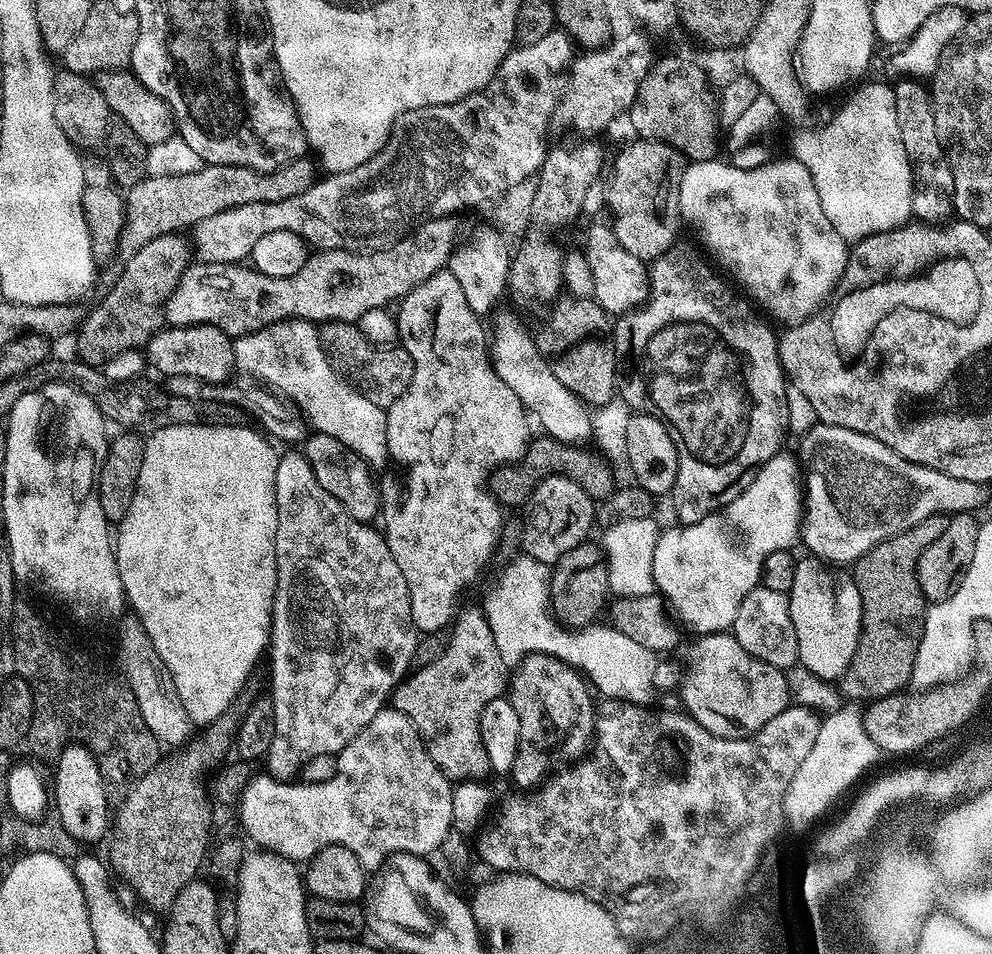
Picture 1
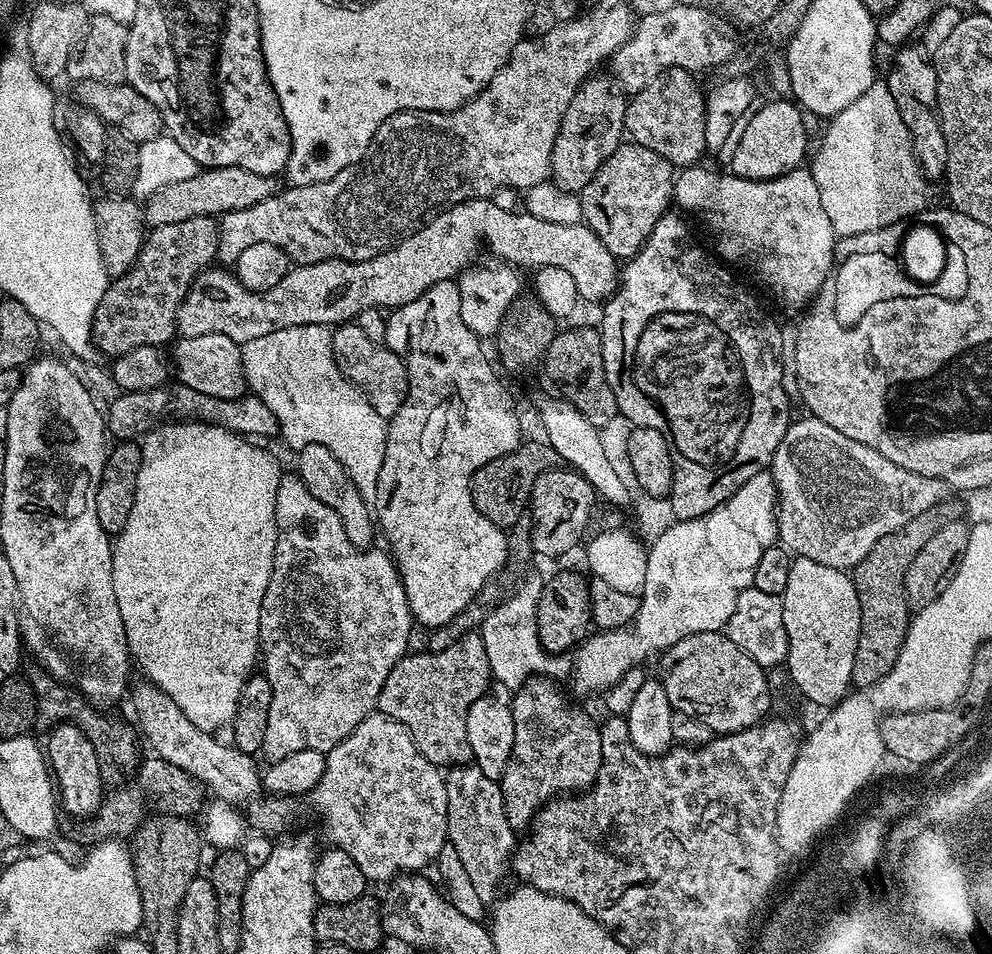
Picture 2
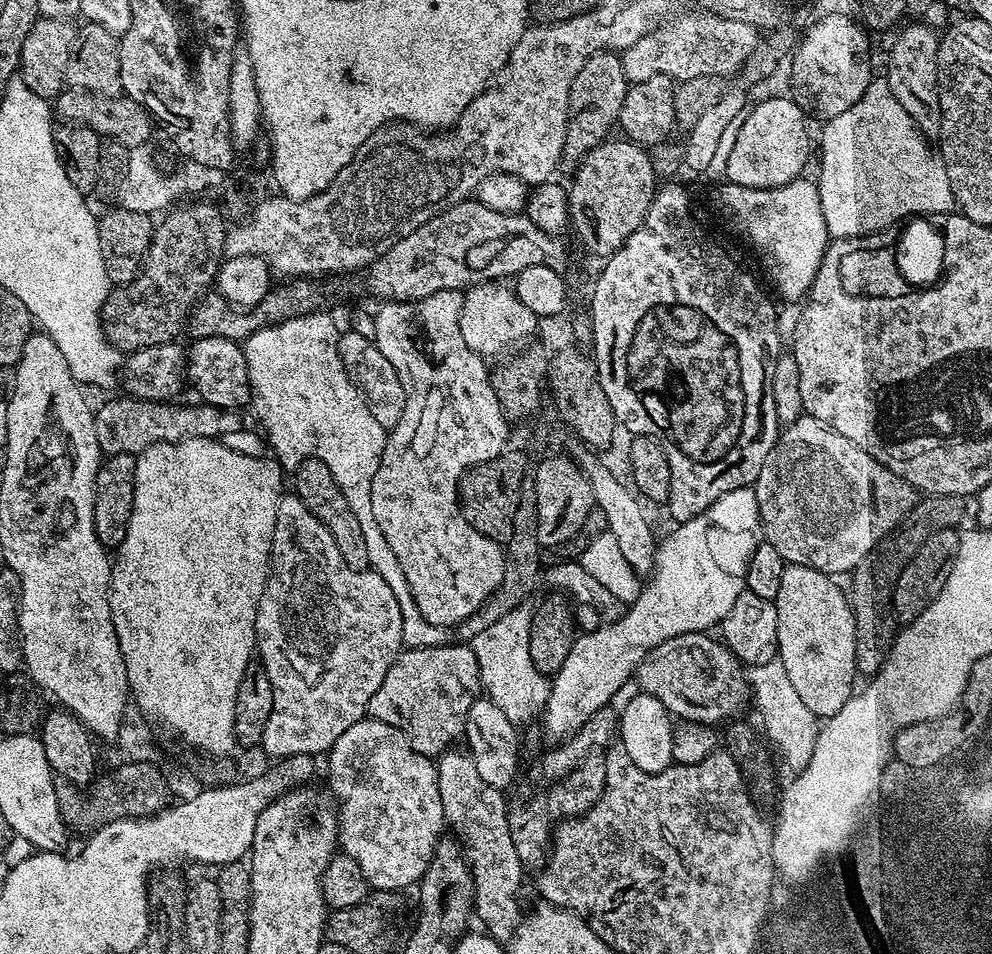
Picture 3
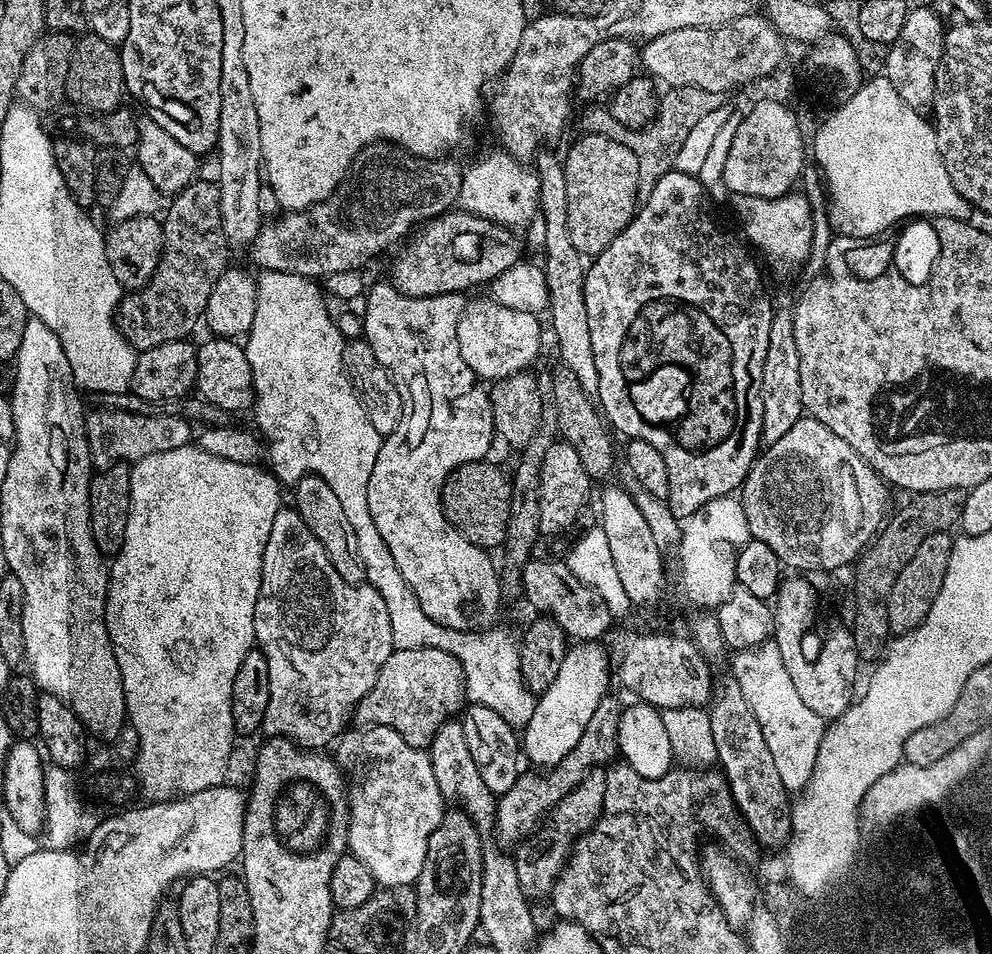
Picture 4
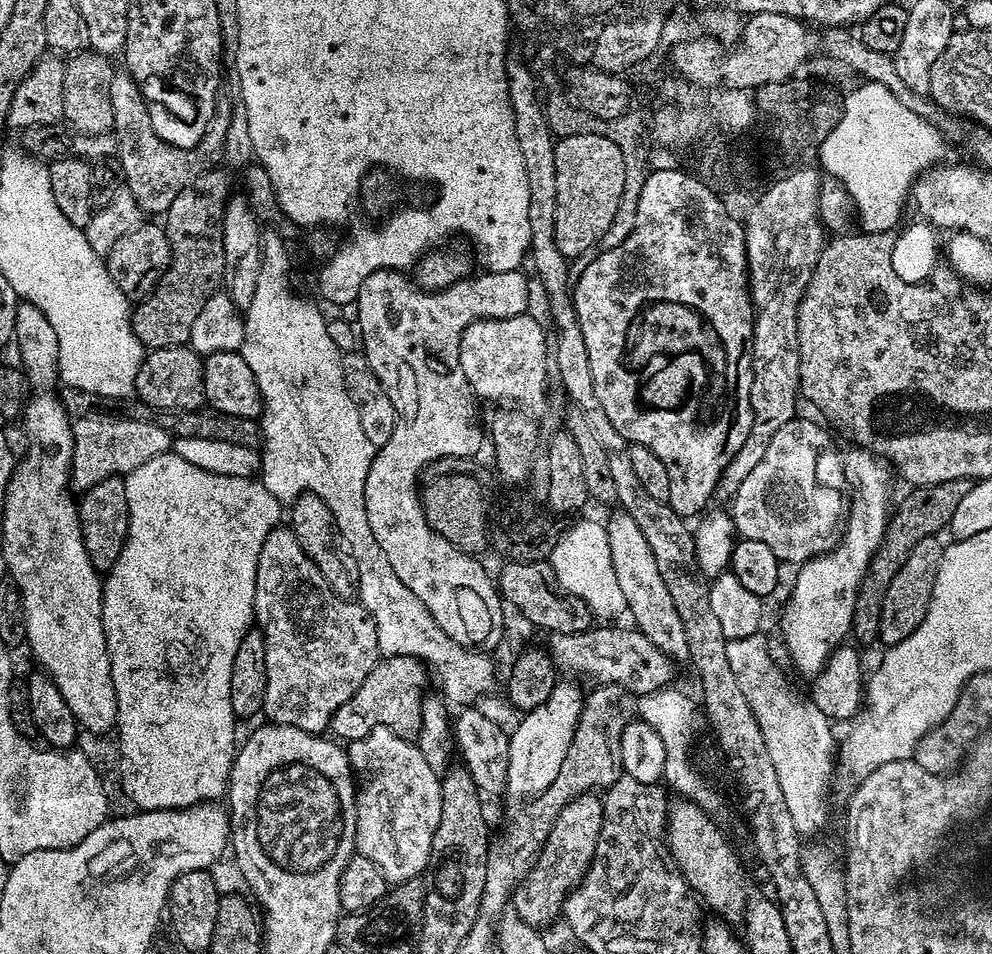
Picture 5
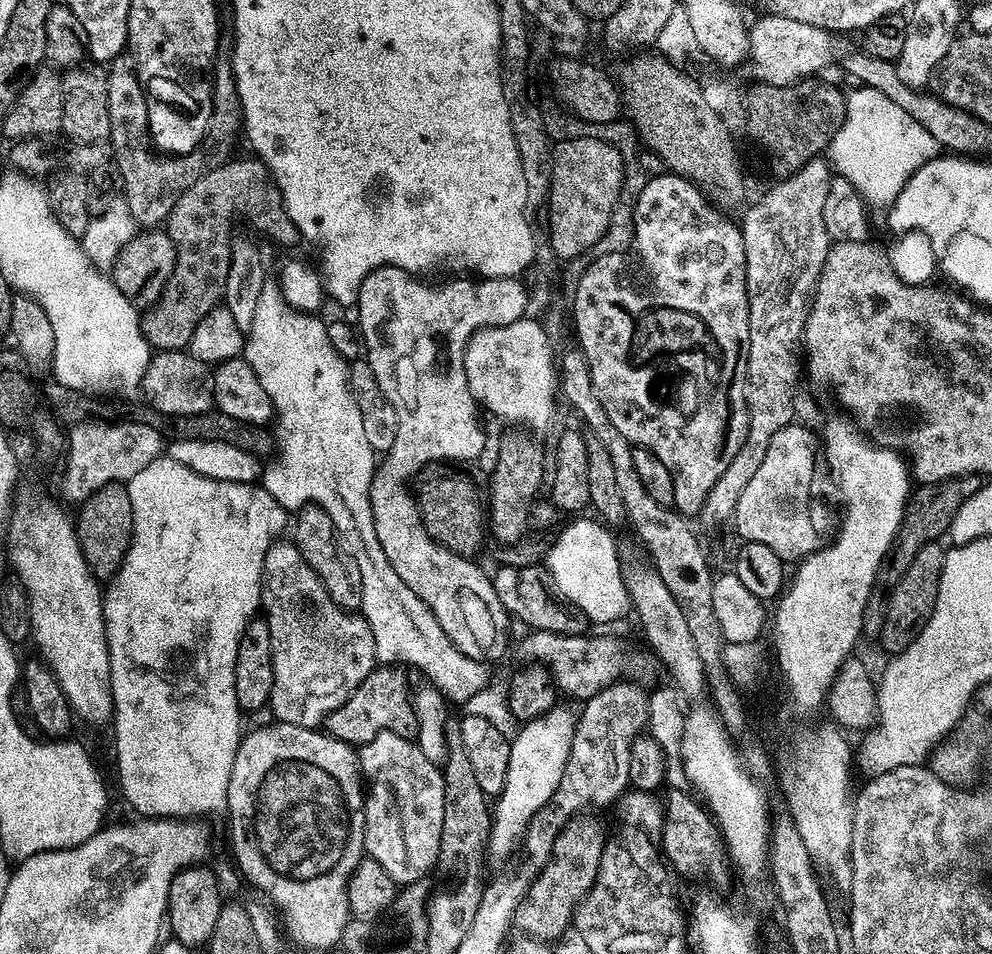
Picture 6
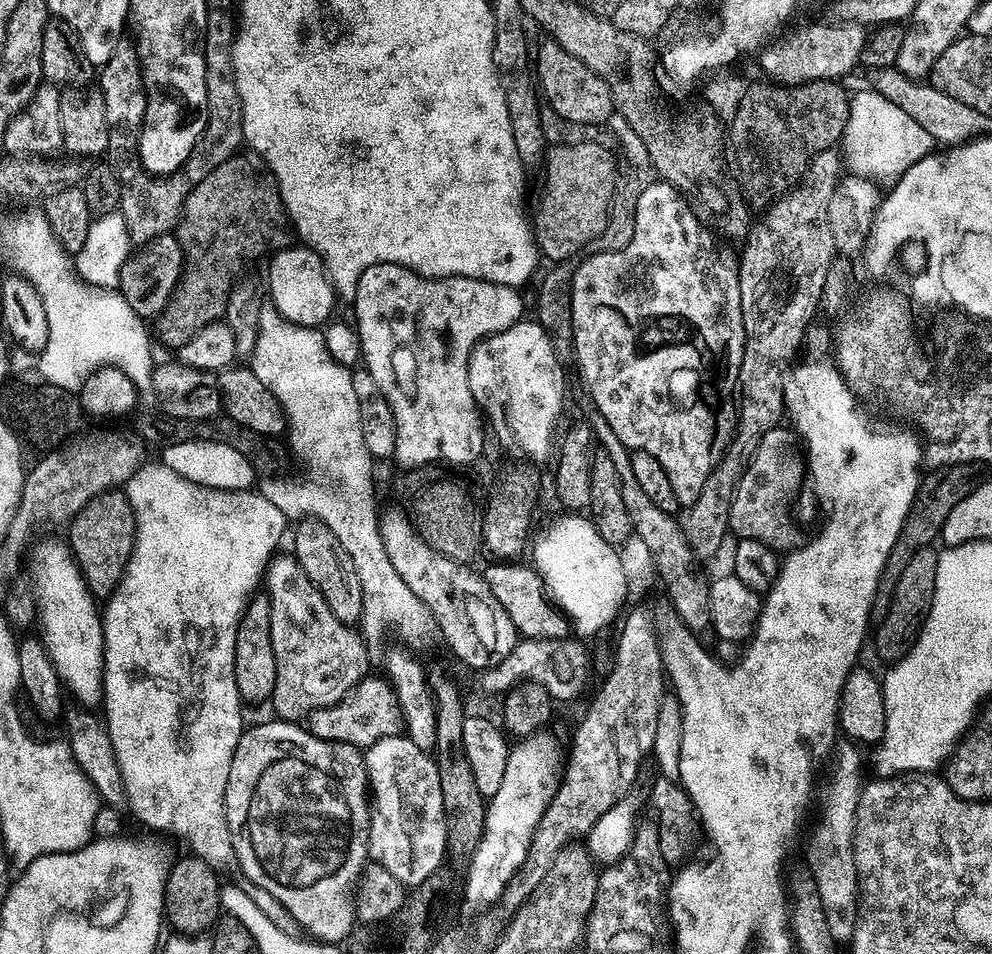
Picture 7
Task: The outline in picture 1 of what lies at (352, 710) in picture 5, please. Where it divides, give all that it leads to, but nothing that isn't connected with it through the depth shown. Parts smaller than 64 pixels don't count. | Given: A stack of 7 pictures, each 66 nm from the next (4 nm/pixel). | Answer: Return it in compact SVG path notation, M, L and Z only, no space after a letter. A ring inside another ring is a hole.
M468 608L463 612L464 609L451 625L450 646L446 646L446 650L442 650L442 654L434 658L434 662L416 668L411 675L401 680L390 697L391 707L410 718L422 738L424 749L428 751L430 758L434 758L438 770L442 770L442 774L453 782L483 781L486 777L484 775L489 775L489 759L486 758L486 750L480 741L480 715L486 702L501 699L503 692L500 691L503 688L505 691L506 688L506 665L502 662L500 651L494 642L487 615L476 608Z

